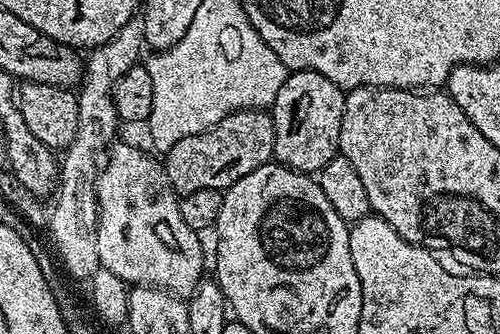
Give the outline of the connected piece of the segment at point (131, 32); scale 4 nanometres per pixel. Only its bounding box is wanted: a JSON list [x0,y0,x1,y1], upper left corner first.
[49,18,145,281]

